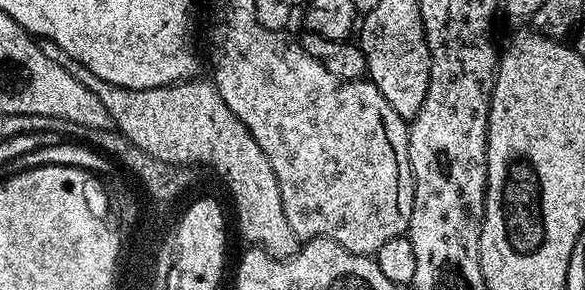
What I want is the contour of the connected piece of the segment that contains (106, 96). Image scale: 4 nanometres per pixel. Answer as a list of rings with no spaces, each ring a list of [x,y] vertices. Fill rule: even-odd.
[[[43,41],[41,48],[48,60],[56,60],[56,64],[76,76],[76,80],[80,80],[80,84],[84,84],[88,92],[97,96],[100,104],[108,108],[117,133],[134,146],[138,146],[158,162],[169,162],[183,168],[207,166],[208,169],[215,170],[226,181],[226,186],[234,197],[238,230],[242,233],[243,240],[250,242],[246,244],[263,250],[273,258],[291,258],[298,254],[300,240],[288,225],[288,216],[284,216],[276,172],[272,172],[272,164],[268,164],[264,148],[256,144],[246,125],[234,115],[228,104],[224,104],[213,81],[187,80],[176,82],[173,86],[133,90],[100,80],[96,72],[88,72],[88,68],[84,68],[80,60],[68,56],[68,52],[64,52],[64,48],[54,42]]]

